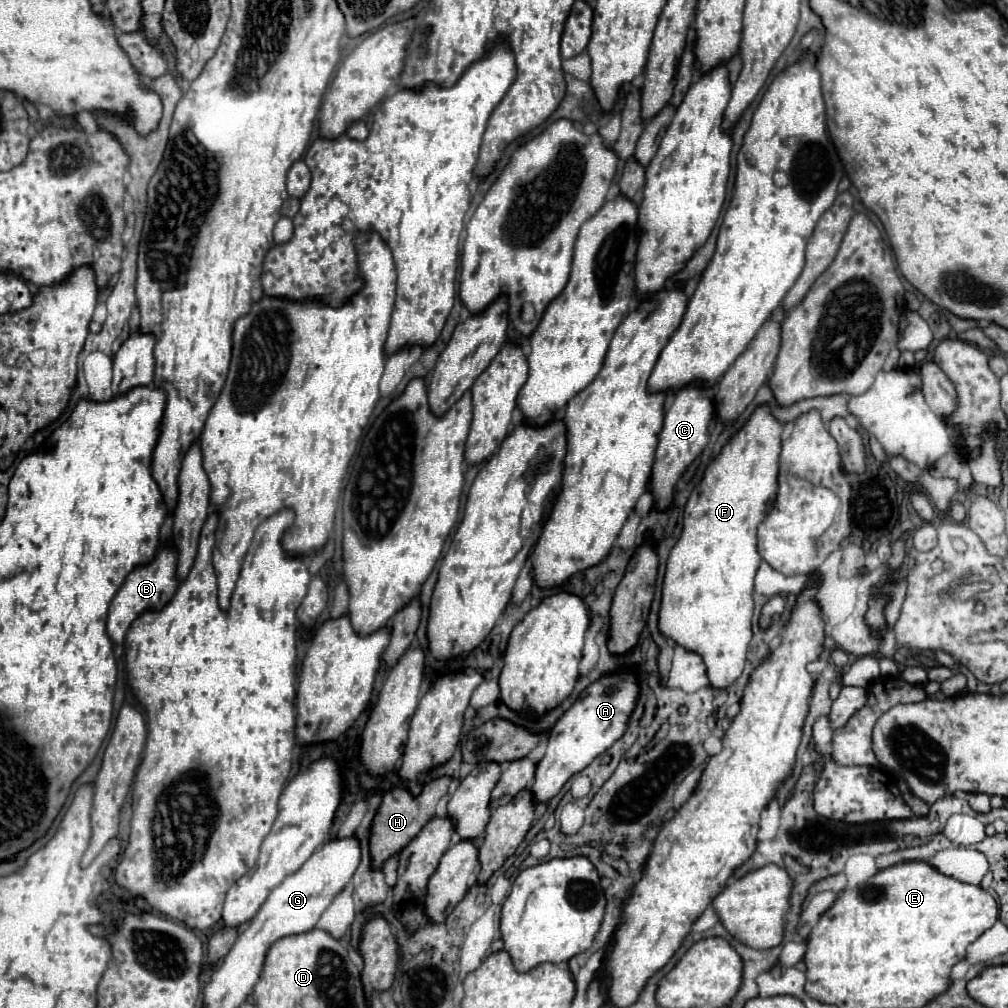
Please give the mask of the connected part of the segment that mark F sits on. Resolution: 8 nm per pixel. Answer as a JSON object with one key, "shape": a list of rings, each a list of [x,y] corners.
{"shape":[[[757,407],[747,425],[723,447],[719,457],[707,467],[701,483],[693,489],[685,513],[683,531],[671,549],[663,579],[663,597],[659,611],[661,635],[673,639],[685,651],[701,655],[713,689],[727,689],[743,673],[745,655],[753,637],[753,577],[761,565],[757,553],[757,525],[765,519],[777,493],[777,471],[783,425],[773,419],[767,407]]]}

